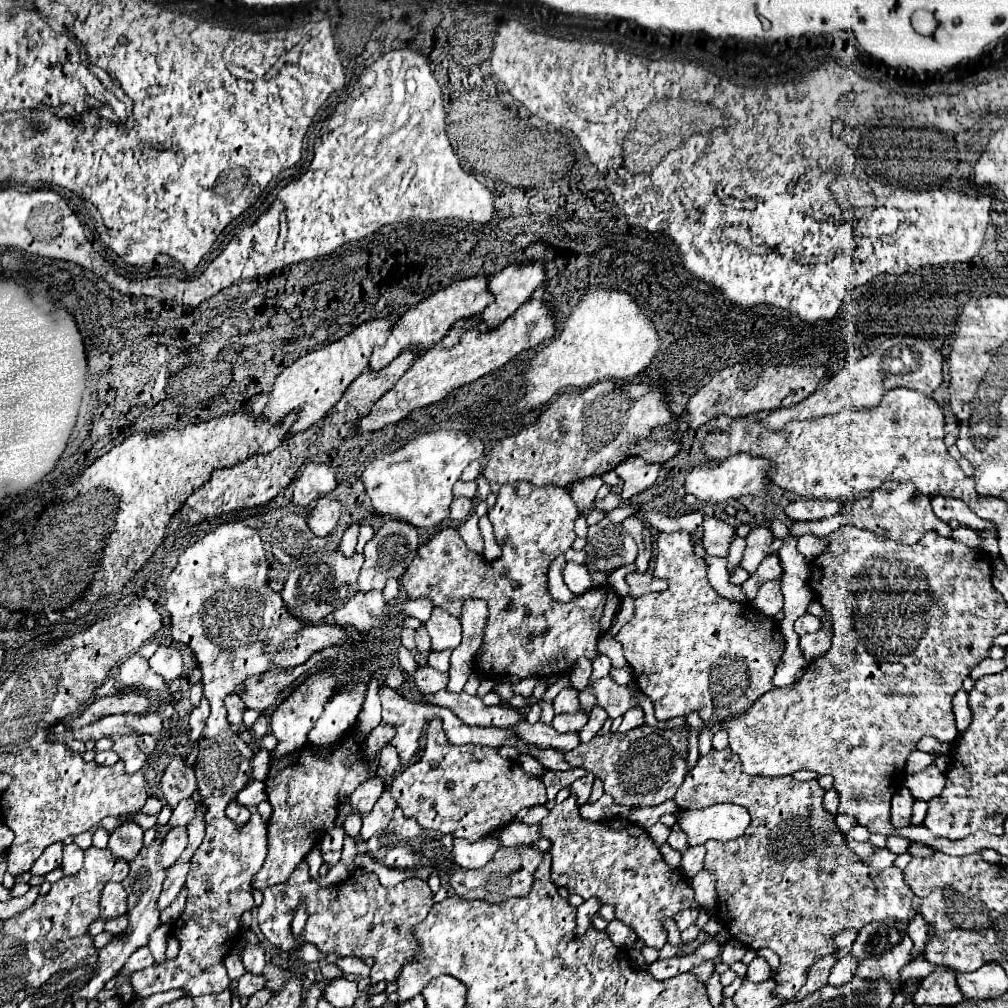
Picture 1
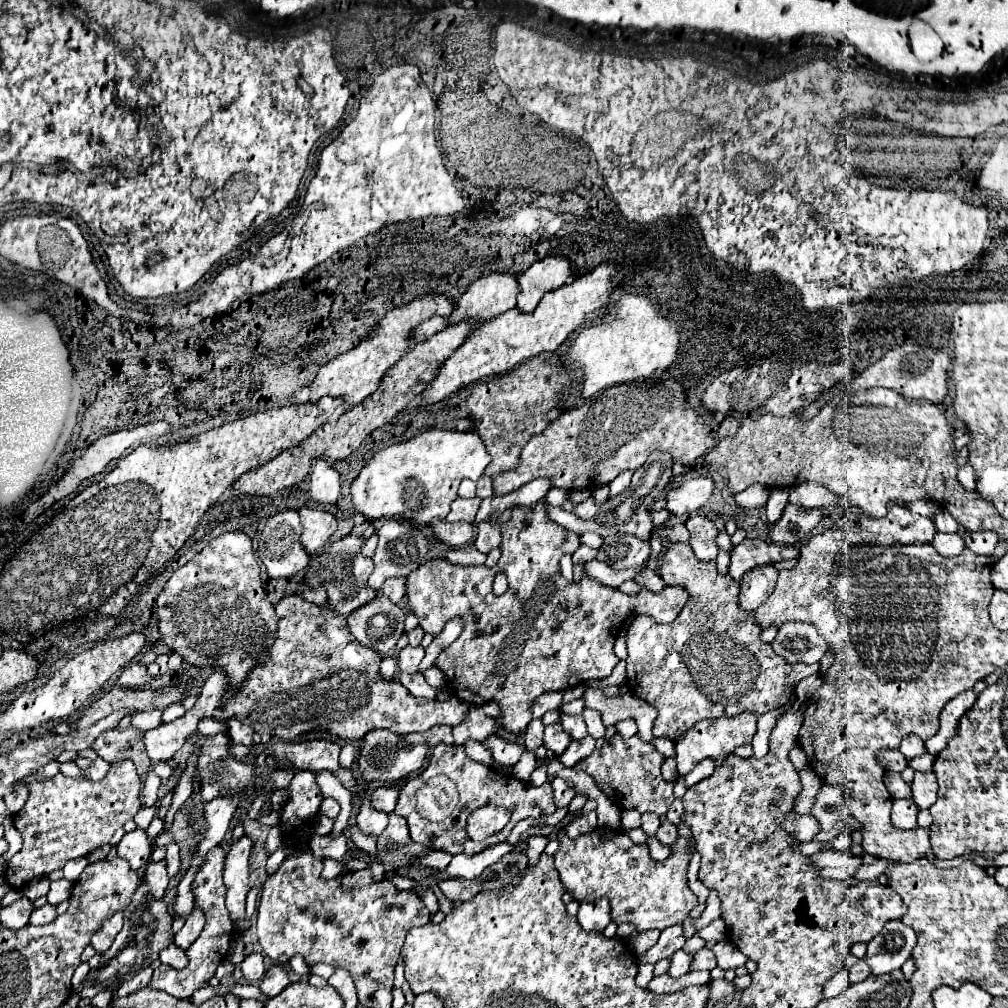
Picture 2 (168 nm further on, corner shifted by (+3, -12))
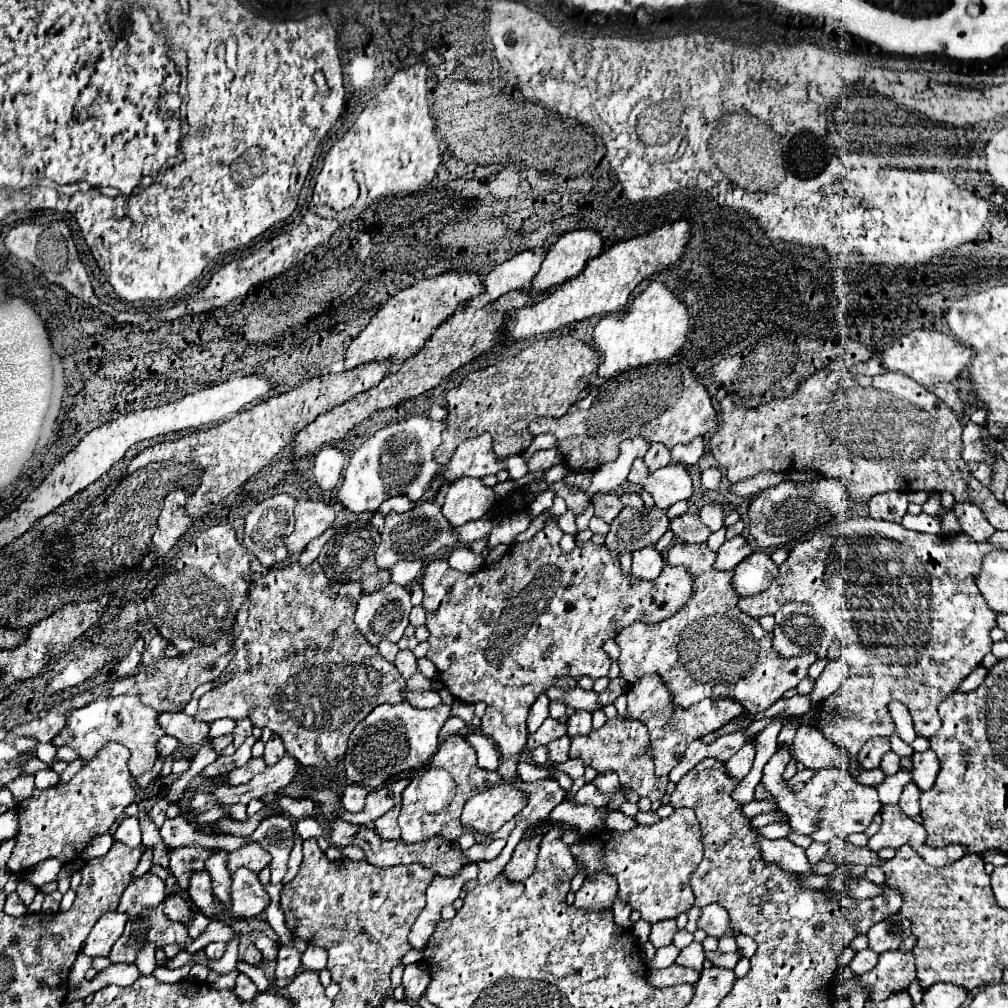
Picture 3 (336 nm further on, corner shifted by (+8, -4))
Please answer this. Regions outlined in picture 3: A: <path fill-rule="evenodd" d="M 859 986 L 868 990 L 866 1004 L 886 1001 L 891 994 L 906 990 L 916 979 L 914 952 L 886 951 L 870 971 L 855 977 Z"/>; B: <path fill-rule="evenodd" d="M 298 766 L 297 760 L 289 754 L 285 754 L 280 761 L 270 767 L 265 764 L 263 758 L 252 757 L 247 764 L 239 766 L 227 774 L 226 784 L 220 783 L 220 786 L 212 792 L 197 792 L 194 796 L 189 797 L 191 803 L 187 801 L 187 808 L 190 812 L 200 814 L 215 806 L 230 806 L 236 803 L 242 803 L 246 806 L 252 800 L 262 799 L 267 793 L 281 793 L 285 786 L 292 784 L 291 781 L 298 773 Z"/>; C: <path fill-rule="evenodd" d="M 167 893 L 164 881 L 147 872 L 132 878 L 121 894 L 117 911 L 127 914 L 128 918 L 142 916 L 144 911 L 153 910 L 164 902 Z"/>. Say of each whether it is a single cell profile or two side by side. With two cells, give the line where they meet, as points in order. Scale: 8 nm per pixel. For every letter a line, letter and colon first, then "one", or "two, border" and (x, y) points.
A: one
B: two, border (267, 767), (255, 774), (247, 782), (235, 785), (226, 784)
C: one

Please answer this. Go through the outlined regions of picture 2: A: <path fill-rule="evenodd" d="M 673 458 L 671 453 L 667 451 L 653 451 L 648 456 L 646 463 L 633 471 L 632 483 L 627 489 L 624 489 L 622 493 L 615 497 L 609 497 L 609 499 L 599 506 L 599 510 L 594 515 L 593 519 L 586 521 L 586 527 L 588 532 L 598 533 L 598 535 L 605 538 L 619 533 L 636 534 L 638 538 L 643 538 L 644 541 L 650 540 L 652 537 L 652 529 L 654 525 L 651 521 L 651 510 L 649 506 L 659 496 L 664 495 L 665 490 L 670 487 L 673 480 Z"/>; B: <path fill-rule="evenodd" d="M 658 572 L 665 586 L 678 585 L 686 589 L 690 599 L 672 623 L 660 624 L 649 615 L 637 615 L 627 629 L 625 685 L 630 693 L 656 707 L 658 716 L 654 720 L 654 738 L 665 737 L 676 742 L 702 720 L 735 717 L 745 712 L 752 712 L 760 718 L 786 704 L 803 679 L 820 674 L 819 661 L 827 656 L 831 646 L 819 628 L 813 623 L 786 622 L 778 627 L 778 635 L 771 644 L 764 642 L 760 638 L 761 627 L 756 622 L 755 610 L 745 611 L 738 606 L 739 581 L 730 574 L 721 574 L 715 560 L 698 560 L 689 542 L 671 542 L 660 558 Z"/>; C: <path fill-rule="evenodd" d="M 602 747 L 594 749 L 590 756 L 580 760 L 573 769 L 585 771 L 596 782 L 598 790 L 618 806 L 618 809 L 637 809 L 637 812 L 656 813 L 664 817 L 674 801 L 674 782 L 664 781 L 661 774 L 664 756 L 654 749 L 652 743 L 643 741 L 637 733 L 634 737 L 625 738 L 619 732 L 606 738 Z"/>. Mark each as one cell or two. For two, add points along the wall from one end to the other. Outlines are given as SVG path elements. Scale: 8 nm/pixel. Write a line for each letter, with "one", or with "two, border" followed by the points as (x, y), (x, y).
A: one
B: two, border (771, 643), (773, 651), (788, 663), (818, 663)
C: one

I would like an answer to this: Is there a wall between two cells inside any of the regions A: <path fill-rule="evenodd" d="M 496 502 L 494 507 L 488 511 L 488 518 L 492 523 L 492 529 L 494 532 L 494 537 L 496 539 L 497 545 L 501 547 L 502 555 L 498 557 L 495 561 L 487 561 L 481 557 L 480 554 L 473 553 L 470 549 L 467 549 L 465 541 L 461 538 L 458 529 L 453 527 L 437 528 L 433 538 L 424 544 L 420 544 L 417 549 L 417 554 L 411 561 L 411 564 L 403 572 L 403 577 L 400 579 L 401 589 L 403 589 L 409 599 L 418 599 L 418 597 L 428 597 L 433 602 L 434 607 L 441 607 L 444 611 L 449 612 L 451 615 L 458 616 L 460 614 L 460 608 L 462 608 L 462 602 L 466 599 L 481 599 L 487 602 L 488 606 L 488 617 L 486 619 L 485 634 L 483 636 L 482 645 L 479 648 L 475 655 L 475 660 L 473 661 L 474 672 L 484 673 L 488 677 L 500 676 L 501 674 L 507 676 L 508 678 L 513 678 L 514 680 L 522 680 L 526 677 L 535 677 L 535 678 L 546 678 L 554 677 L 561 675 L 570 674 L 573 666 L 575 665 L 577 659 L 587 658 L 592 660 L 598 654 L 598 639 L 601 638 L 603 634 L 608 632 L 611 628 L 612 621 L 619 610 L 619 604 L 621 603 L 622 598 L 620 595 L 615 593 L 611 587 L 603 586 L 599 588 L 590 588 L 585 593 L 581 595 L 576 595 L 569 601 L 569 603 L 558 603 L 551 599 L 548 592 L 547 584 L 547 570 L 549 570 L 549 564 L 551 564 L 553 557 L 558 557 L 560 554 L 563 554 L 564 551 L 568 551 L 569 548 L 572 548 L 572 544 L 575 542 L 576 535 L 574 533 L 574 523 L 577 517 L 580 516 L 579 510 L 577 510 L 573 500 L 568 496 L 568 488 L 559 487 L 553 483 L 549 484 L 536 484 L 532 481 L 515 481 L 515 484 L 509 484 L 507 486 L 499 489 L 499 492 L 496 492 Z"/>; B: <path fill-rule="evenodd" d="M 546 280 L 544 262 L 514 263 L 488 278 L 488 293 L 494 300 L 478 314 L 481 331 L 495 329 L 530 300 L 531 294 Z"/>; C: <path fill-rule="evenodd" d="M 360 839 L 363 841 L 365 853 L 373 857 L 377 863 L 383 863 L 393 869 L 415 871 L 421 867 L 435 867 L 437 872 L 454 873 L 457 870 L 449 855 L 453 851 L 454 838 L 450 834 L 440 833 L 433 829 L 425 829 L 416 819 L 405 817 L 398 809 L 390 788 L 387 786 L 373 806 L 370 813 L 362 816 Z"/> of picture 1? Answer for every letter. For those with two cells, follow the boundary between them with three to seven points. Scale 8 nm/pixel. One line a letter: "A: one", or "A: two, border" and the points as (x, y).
A: one
B: one
C: two, border (397, 809), (393, 812), (386, 826), (375, 832), (364, 843)

